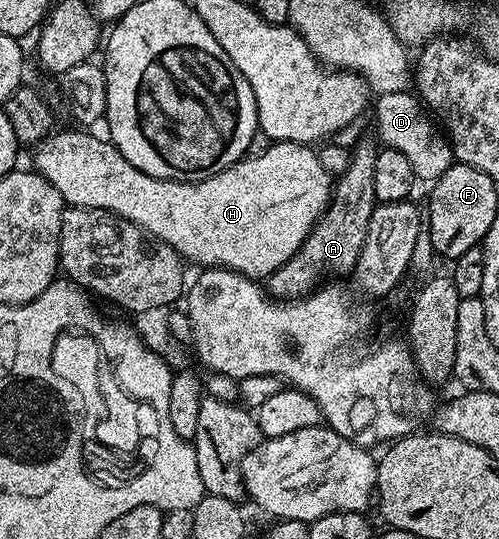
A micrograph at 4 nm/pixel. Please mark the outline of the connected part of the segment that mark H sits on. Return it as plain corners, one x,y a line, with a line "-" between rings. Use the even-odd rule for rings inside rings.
74,129
78,131
61,131
55,130
47,139
43,139
37,144
34,155
33,170
38,174
43,175
48,182
60,193
63,204
71,207
91,207
92,209
100,209
101,211
111,211
114,215
122,215
128,221
132,221
138,227
145,230
146,234
159,239
161,243
167,245
182,256
183,260
190,261
195,259
198,263
203,263
203,268
209,269
212,267
224,267
228,271
235,271
241,275
247,275
252,280
262,281
272,274
276,269
280,269
289,259
301,251
302,243
308,238
310,232
314,230
318,220
322,218
322,214
326,211
326,205
330,202
330,193
332,190
332,175
326,172
324,164
318,160
318,155
313,146
304,143
280,143
277,141
271,142
270,148
266,152
257,152
247,154
245,157
233,163
228,169
224,169
220,173
210,175
207,179
199,179
197,182
187,181
184,179
157,179
148,173
144,173
140,169
136,169
130,164
124,156
114,148
113,143
105,138
97,139
94,135
89,135
89,130

